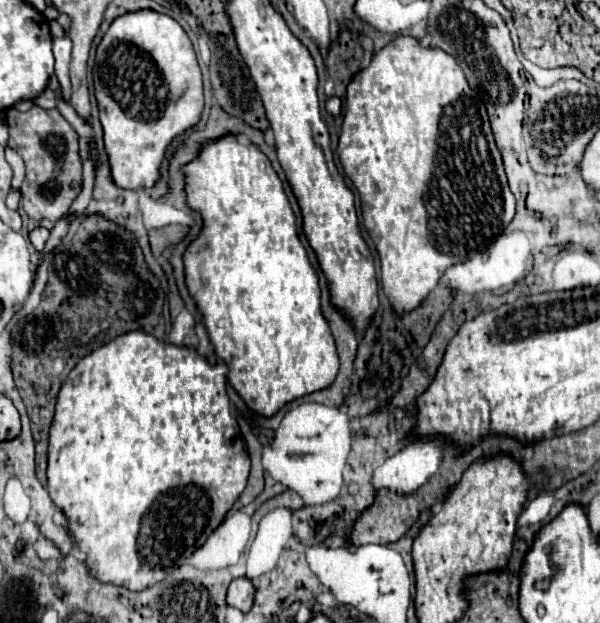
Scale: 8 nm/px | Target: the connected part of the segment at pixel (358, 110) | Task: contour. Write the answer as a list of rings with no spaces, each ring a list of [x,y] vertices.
[[[399,36],[393,42],[389,42],[385,48],[375,52],[375,56],[367,68],[359,70],[351,78],[351,82],[347,86],[347,96],[345,96],[345,116],[343,116],[343,126],[341,126],[337,150],[339,150],[339,158],[341,158],[345,174],[353,180],[353,184],[359,192],[363,222],[365,222],[365,228],[367,228],[367,232],[369,232],[369,236],[371,236],[371,240],[379,252],[379,258],[381,258],[383,290],[385,290],[385,294],[387,294],[387,298],[389,298],[389,302],[397,314],[411,312],[437,286],[445,268],[449,268],[451,264],[467,260],[469,252],[473,252],[473,250],[477,250],[477,252],[487,250],[497,240],[497,236],[503,234],[503,230],[509,226],[509,222],[515,214],[515,196],[511,194],[511,190],[507,186],[501,154],[495,146],[491,124],[489,124],[487,110],[485,110],[483,102],[471,90],[469,82],[465,80],[463,68],[457,64],[457,60],[451,54],[447,54],[441,48],[421,46],[421,42],[413,36]]]

